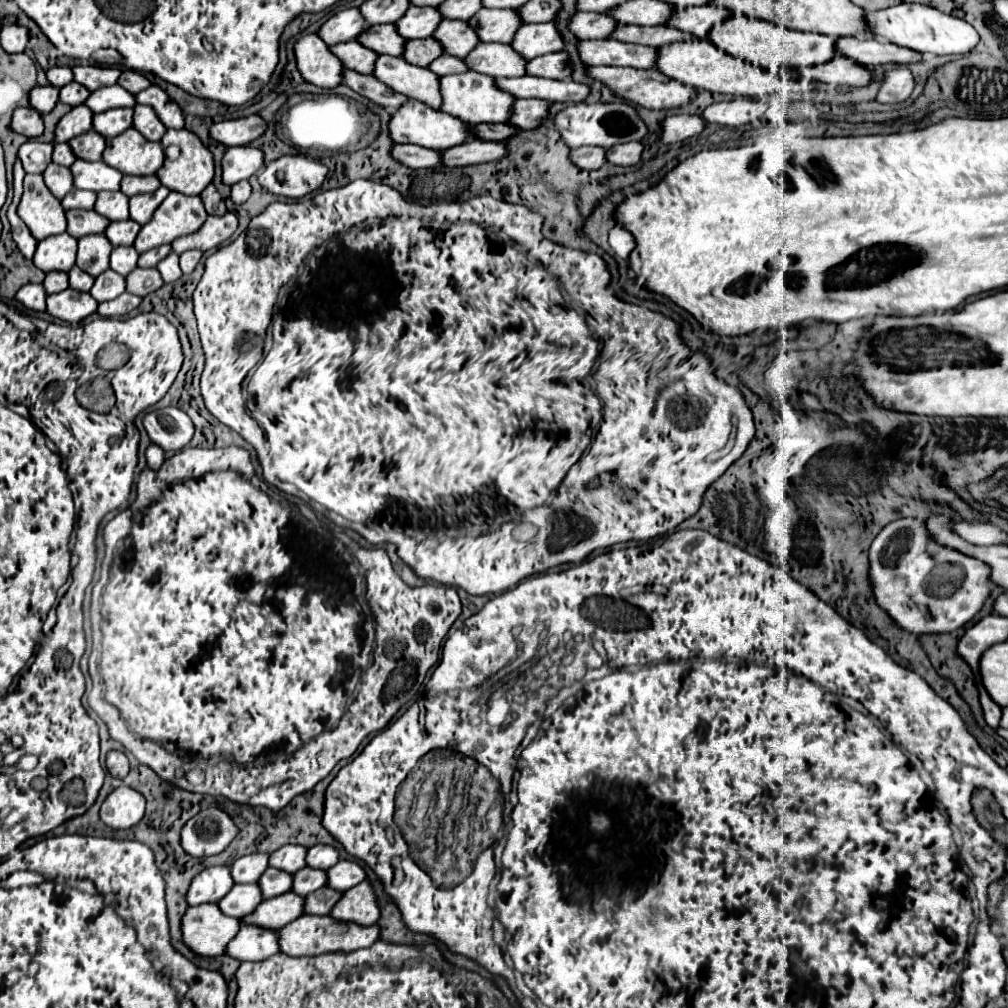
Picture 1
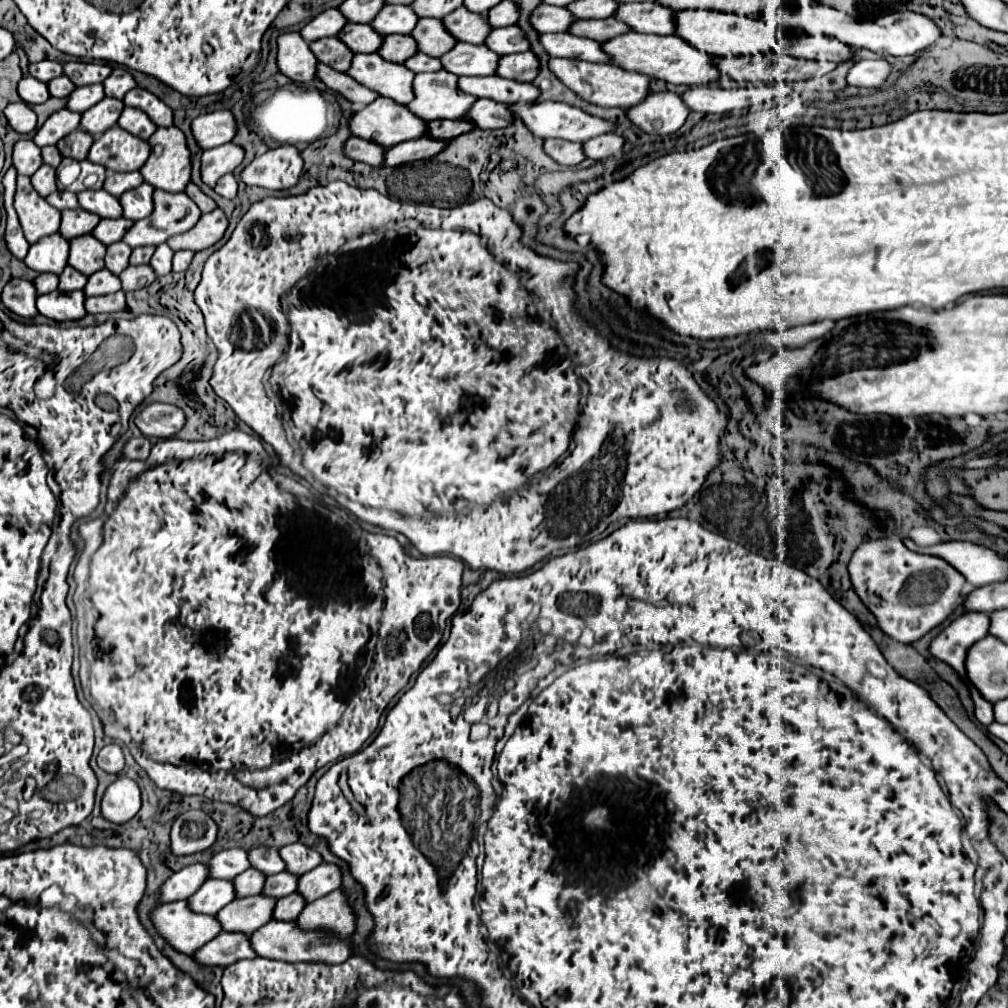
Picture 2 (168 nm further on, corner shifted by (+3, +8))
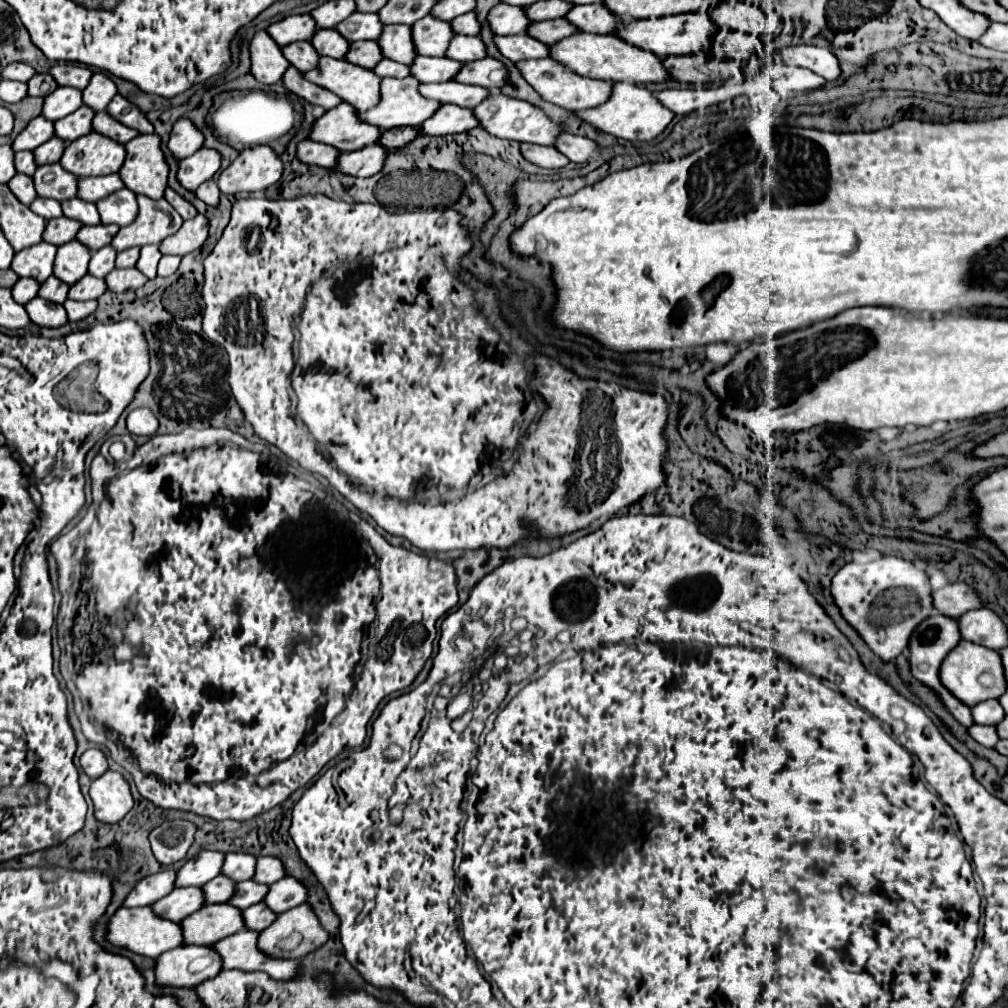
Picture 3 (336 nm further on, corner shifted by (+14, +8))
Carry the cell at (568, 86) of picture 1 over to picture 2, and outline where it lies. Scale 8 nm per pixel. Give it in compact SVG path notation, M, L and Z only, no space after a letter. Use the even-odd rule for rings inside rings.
M461 76L459 88L477 98L493 98L497 102L535 102L541 96L541 90L531 82L515 82L509 78L493 76Z

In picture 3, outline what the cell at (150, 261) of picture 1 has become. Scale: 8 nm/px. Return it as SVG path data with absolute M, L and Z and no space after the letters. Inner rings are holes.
M128 248L128 250L122 250L116 258L116 268L132 268L136 266L138 262L138 248Z

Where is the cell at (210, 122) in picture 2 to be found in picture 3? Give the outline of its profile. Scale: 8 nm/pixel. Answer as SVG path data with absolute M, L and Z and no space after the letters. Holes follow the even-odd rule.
M180 118L172 132L170 132L170 140L168 140L168 150L172 152L172 156L176 160L184 160L188 158L192 152L200 150L204 144L204 136L198 128L194 128L194 124L186 118Z

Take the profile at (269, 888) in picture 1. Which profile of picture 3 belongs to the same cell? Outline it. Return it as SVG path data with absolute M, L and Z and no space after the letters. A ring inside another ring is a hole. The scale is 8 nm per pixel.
M216 876L212 878L210 882L206 882L202 886L204 890L204 904L220 904L220 902L226 902L232 894L234 894L234 882L226 876Z

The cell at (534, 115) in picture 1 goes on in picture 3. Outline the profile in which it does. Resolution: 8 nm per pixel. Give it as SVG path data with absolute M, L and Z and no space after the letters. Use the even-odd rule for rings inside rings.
M444 104L432 118L426 118L420 124L420 132L426 136L444 136L444 134L458 134L478 126L476 116L468 108L460 108L454 104Z

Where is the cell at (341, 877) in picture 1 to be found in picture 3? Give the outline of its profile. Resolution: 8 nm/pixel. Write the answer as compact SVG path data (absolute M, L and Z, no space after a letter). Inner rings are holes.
M282 878L280 882L274 882L268 890L268 894L264 896L264 904L276 912L282 914L294 906L300 906L302 902L306 902L308 898L308 890L302 882L298 882L296 878Z

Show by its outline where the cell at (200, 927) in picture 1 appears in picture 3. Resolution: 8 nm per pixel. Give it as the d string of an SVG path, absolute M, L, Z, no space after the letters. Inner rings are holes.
M144 906L144 908L118 908L112 914L112 918L108 920L106 940L112 946L126 948L126 950L130 950L134 954L148 956L148 958L156 958L162 952L168 952L172 948L182 946L182 928L176 922L158 918L148 906Z

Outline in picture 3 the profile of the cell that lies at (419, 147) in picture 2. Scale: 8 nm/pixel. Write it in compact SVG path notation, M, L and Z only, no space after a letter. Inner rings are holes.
M364 146L364 150L354 150L352 154L340 152L340 158L334 166L334 170L342 170L342 174L348 176L358 176L358 178L368 178L374 176L386 158L388 150L382 146Z

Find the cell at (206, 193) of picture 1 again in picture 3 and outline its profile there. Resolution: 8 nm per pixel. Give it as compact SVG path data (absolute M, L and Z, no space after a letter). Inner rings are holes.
M166 188L164 198L170 202L170 206L172 206L184 220L190 220L190 218L194 218L194 216L198 214L196 208L194 208L190 202L186 202L182 196L178 196L172 188Z

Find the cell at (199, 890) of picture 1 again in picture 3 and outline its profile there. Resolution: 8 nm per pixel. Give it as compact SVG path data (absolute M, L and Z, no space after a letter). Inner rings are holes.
M162 870L158 874L152 876L144 876L132 890L130 894L124 898L126 908L134 908L134 906L150 906L154 904L158 898L170 894L170 890L174 888L174 880L176 880L176 872L174 870Z

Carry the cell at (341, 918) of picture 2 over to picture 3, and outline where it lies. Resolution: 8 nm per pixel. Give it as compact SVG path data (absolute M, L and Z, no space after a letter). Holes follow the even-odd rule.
M300 904L284 914L258 934L260 952L270 958L300 958L328 940L316 914L308 904Z

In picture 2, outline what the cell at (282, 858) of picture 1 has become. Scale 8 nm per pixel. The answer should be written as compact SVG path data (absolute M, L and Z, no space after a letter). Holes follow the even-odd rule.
M267 846L253 848L249 852L249 860L251 860L253 868L261 870L267 876L285 870L285 862L283 862L283 858L279 858L279 848L267 848Z

